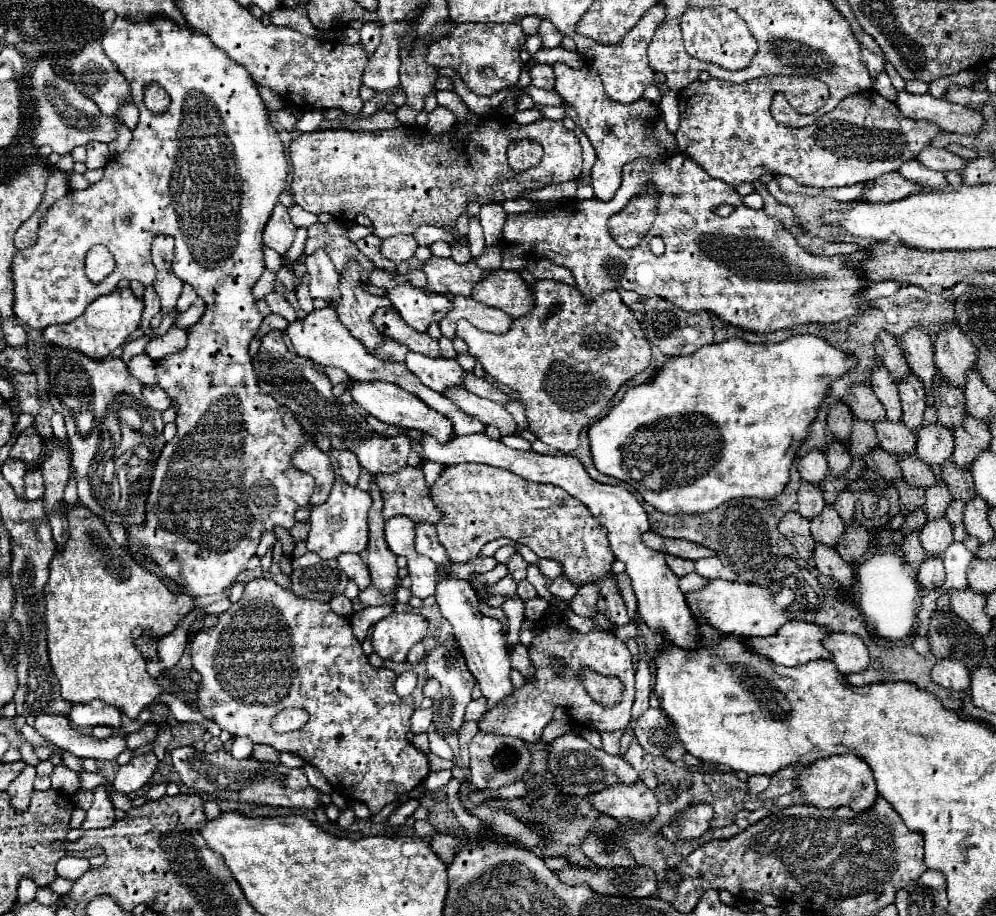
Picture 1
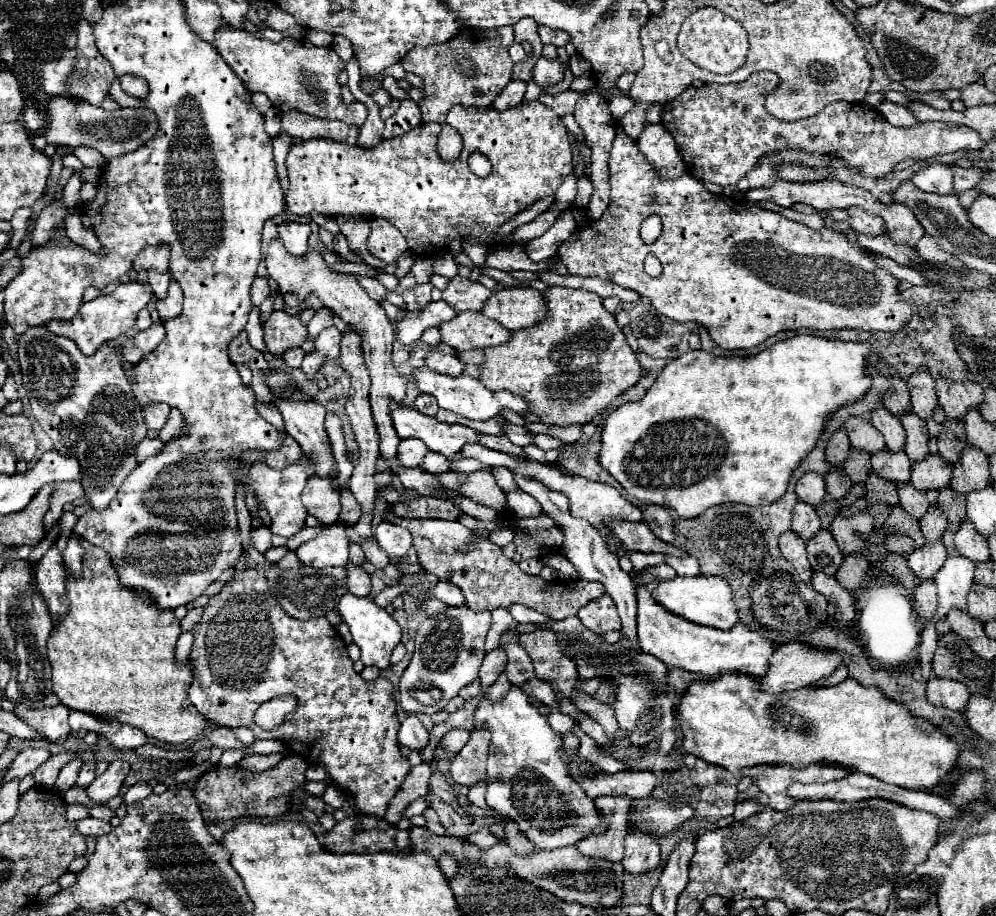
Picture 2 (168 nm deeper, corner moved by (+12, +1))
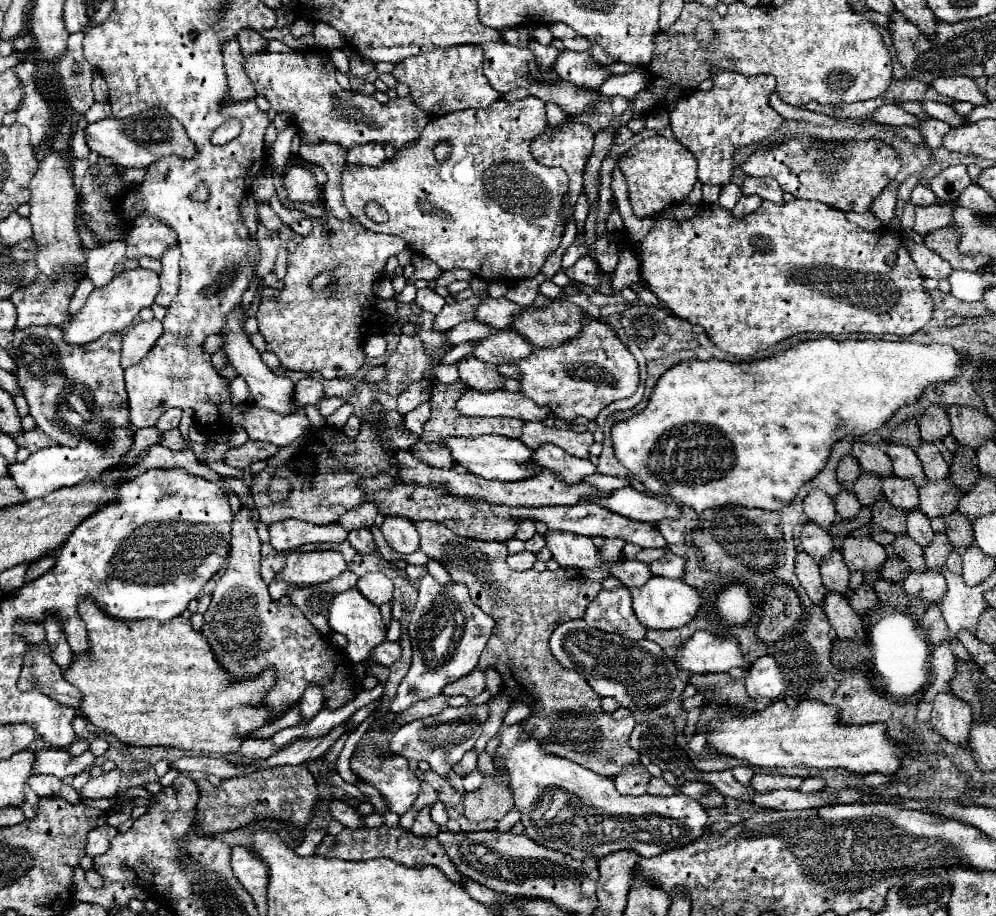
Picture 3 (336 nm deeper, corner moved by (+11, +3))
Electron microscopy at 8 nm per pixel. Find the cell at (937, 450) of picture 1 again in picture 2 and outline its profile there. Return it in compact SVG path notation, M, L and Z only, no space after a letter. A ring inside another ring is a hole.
M930 454L924 462L914 464L910 482L918 490L928 492L950 486L950 480L952 480L952 466L940 454Z

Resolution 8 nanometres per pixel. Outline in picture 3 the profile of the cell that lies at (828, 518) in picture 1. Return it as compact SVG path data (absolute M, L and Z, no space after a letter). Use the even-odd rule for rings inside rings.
M833 548L829 552L829 556L825 556L819 564L821 568L821 578L825 588L847 594L849 590L849 568L841 556L841 552L837 548Z

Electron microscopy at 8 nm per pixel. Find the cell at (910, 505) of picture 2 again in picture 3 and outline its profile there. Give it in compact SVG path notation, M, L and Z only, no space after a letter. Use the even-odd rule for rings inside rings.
M911 510L907 514L907 534L917 540L917 544L927 544L929 536L933 536L933 530L929 526L929 518L921 510Z

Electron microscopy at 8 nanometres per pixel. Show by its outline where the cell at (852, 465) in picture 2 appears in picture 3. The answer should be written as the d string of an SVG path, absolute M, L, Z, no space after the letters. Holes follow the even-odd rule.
M861 472L853 484L853 492L863 506L871 506L881 496L881 478L871 472Z

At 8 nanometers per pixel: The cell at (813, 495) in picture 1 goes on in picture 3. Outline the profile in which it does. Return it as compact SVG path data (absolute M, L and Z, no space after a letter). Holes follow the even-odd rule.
M805 522L803 524L803 530L801 530L801 546L803 550L815 560L815 562L821 562L821 558L833 548L833 540L827 532L821 530L819 524L815 522Z

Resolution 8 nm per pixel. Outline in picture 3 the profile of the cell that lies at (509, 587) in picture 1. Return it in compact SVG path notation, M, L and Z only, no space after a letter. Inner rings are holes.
M579 618L555 628L551 634L551 652L561 666L579 672L599 696L611 696L623 706L633 704L631 710L659 708L659 718L677 718L683 712L681 692L687 682L683 682L675 662L651 640L627 640L619 634L589 628Z

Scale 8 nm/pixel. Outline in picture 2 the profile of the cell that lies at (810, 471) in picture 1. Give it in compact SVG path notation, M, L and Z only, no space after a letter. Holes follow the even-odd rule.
M808 472L804 474L798 484L796 484L796 494L802 502L810 504L810 506L820 506L826 500L826 484L824 478L820 474Z

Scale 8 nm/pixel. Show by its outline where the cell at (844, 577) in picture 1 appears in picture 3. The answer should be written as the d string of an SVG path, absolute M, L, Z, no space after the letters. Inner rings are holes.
M827 592L823 610L829 618L829 624L835 628L837 638L847 640L865 640L863 620L861 616L849 606L849 600L839 592Z

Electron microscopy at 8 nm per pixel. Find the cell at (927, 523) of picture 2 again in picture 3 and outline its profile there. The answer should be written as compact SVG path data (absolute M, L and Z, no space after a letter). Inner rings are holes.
M935 532L933 540L923 550L925 550L925 562L929 568L945 570L945 556L949 554L949 540L945 532Z

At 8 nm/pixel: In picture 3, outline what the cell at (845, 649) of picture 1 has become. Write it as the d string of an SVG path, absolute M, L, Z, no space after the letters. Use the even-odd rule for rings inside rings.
M773 656L757 658L747 672L747 694L751 698L769 698L775 700L785 692L785 678L781 676L781 668L777 666Z

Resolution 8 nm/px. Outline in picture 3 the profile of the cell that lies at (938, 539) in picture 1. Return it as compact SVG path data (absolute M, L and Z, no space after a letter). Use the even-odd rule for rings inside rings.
M923 570L923 572L909 572L903 580L905 592L925 600L925 602L939 602L945 594L945 576L941 570Z

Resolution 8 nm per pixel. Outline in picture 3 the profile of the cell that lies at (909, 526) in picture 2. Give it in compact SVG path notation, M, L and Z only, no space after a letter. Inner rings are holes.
M897 534L893 540L895 554L903 560L907 560L911 570L923 570L925 568L925 558L923 558L923 548L907 534Z

